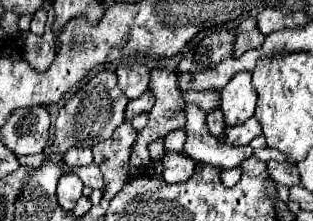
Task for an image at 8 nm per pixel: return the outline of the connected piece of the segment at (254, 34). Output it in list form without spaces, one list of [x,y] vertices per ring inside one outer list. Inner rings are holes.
[[[258,29],[256,31],[240,31],[236,33],[236,41],[234,41],[234,57],[240,57],[242,53],[250,51],[250,49],[258,49],[262,47],[266,35],[262,35]]]

